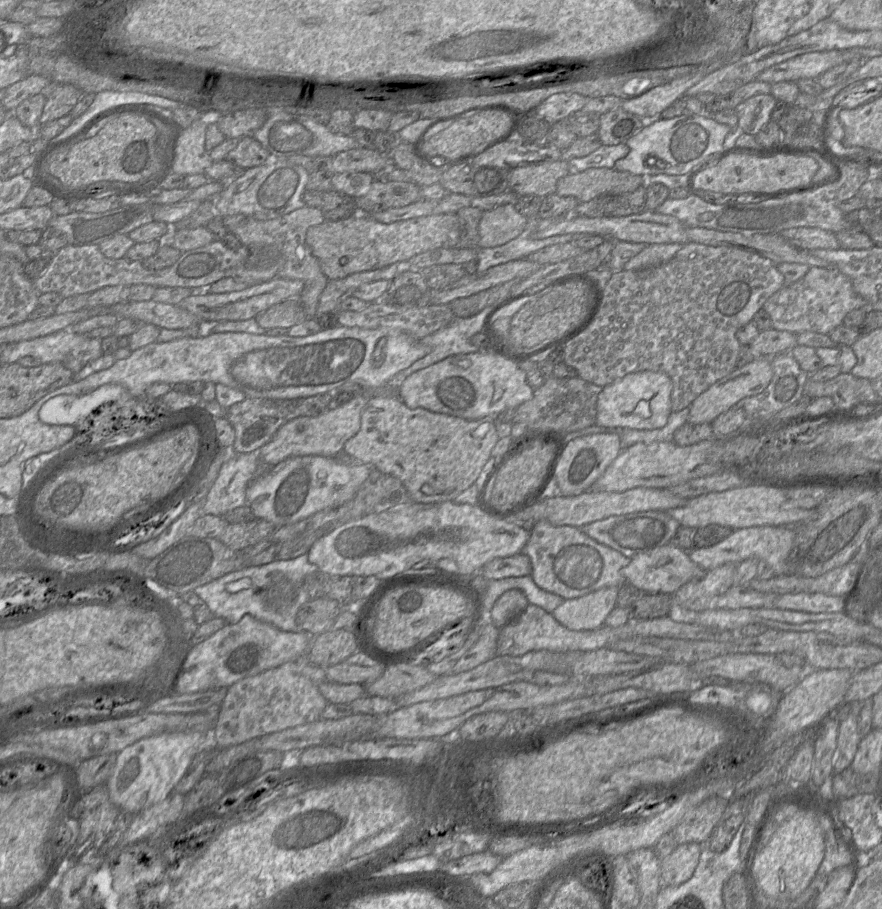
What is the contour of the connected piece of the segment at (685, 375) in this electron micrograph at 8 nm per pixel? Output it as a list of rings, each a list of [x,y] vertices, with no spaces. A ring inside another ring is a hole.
[[[688,241],[683,244],[675,256],[666,263],[641,270],[623,269],[613,272],[612,277],[602,292],[601,306],[594,321],[585,331],[564,345],[564,363],[575,368],[578,372],[578,377],[601,387],[611,384],[632,372],[643,370],[664,372],[670,376],[673,382],[671,411],[681,411],[689,407],[695,398],[707,390],[712,384],[737,368],[737,359],[741,346],[736,338],[737,330],[751,322],[755,314],[763,308],[765,301],[784,285],[786,285],[784,276],[778,271],[777,265],[770,259],[754,251],[745,250],[744,248],[736,246],[710,246]]]

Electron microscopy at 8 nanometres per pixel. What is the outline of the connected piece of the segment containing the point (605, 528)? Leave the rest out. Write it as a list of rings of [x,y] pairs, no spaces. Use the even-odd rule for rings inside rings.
[[[643,511],[610,516],[591,522],[581,529],[597,542],[632,558],[637,554],[671,543],[680,527],[681,524],[665,511]]]

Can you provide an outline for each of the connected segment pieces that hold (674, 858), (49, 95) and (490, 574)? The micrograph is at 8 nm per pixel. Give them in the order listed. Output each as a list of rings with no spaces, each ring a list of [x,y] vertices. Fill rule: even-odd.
[[[700,844],[678,845],[660,862],[662,886],[678,886],[691,878],[701,854]]]
[[[50,82],[41,94],[46,97],[46,103],[39,118],[39,124],[43,125],[70,114],[83,93],[73,85]]]
[[[521,552],[513,556],[493,559],[486,563],[479,573],[487,580],[531,576],[532,563],[526,554]]]

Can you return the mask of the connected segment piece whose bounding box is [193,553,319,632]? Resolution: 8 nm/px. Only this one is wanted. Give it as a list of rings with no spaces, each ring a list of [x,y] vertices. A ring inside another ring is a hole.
[[[308,554],[289,560],[278,560],[268,564],[244,567],[217,578],[193,591],[207,604],[215,617],[224,618],[227,624],[235,624],[245,614],[272,624],[283,631],[300,632],[296,615],[302,604],[310,600],[305,590],[304,578],[319,571],[310,563]]]

